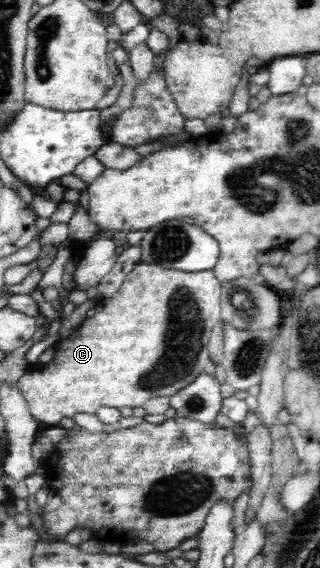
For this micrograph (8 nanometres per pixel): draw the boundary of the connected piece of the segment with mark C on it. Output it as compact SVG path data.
M139 263L126 276L121 288L116 291L111 298L98 300L92 318L86 318L83 324L73 332L68 338L59 339L55 347L55 355L53 359L46 363L36 362L28 366L28 370L17 381L17 388L22 393L22 397L26 400L28 411L34 419L44 427L58 426L60 420L63 418L74 418L78 413L86 413L89 415L96 415L100 406L111 406L112 408L120 408L120 406L128 406L133 408L144 404L150 398L155 396L170 397L182 390L185 386L192 384L196 377L206 368L208 362L207 344L211 339L212 329L216 324L222 322L220 316L220 282L213 274L213 270L205 270L198 272L184 272L183 270L166 269L158 265L150 263Z

